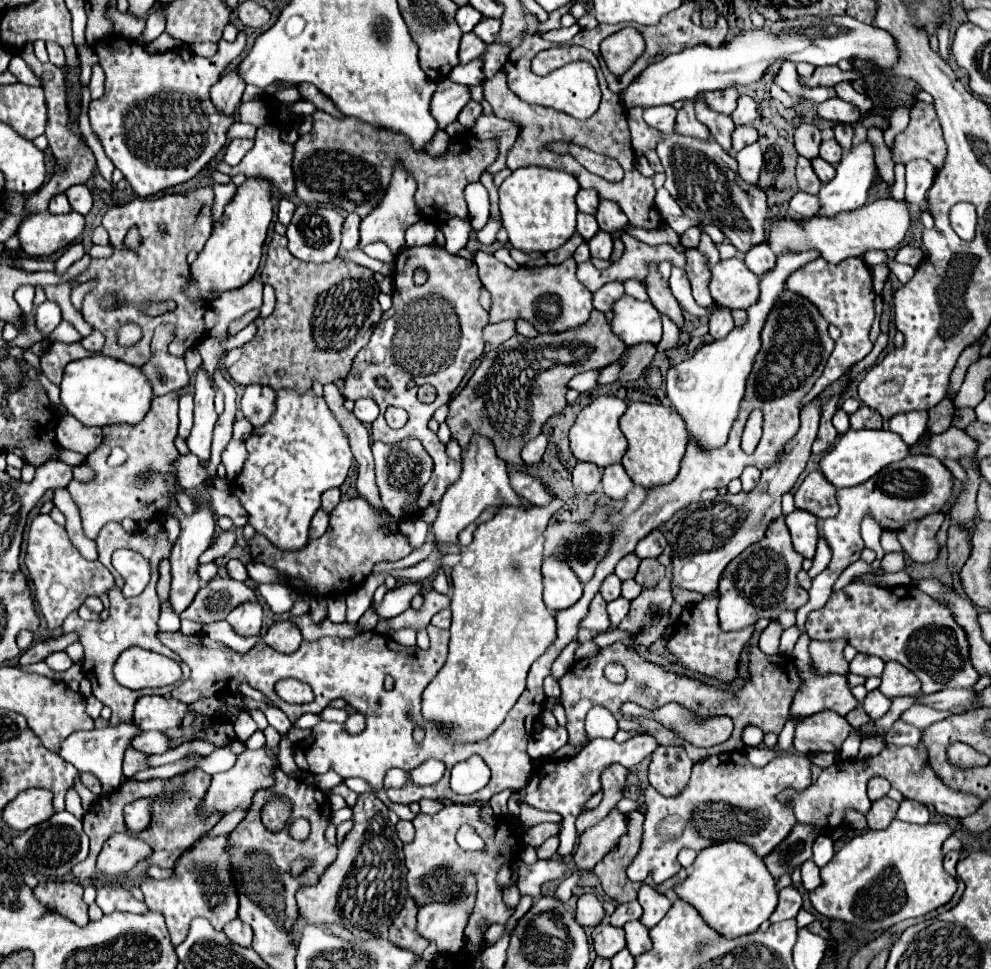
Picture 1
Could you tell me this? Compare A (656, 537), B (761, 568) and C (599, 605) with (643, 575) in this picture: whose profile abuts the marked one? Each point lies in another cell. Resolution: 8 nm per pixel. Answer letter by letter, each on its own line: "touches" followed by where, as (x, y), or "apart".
A: touches (648, 558)
B: apart
C: apart

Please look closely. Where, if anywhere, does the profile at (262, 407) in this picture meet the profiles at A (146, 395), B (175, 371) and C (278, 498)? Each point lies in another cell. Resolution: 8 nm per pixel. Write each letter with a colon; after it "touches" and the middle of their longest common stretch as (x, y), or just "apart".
A: apart
B: apart
C: touches (271, 414)

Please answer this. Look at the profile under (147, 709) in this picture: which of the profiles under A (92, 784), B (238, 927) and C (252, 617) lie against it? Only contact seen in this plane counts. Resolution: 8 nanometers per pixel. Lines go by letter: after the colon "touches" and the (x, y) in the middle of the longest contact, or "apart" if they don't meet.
A: apart
B: apart
C: apart

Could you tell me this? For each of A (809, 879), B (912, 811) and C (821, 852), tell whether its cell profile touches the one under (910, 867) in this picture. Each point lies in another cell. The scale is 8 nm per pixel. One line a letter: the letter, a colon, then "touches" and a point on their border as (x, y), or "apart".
A: touches (818, 885)
B: touches (911, 823)
C: touches (830, 859)

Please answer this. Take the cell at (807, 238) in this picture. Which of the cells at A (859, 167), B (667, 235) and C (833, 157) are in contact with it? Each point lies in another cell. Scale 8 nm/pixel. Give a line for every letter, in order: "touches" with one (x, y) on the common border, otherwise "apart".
A: touches (844, 210)
B: apart
C: apart

